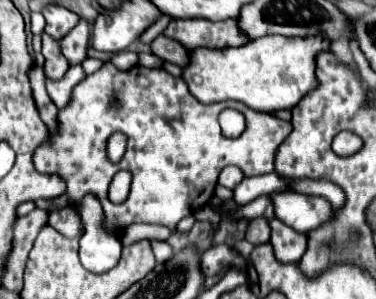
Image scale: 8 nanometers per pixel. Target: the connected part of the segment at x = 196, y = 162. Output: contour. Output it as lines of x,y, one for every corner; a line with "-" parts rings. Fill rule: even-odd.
104,62
104,66
98,72
86,76
86,80
74,88
70,104
64,110
60,110
58,118
60,118
60,132
50,134
48,142
44,142
46,146
40,146
40,150
36,150
34,154
36,170
48,172
48,174
56,172
64,176
68,182
68,196
72,198
74,204
78,204
86,192
96,194
102,202
106,224
112,230
118,230
118,228
124,230
128,224
134,224
134,222
162,224
168,228
176,228
180,218
196,212
198,208
206,206
206,202
212,200
218,174
222,172
224,166
234,164
244,172
244,176
260,176
260,174
274,172
276,152
292,132
290,122
284,122
270,114
256,114
254,110
248,110
248,106
244,106
242,102
202,104
188,92
188,86
184,84
182,78
174,78
166,70
134,66
128,72
120,72
112,62
-
226,108
240,110
246,116
246,130
240,138
232,140
220,132
218,114
-
114,132
122,132
128,138
126,154
120,164
112,164
106,156
106,140
-
118,170
132,172
130,194
122,204
114,204
108,198
108,186

